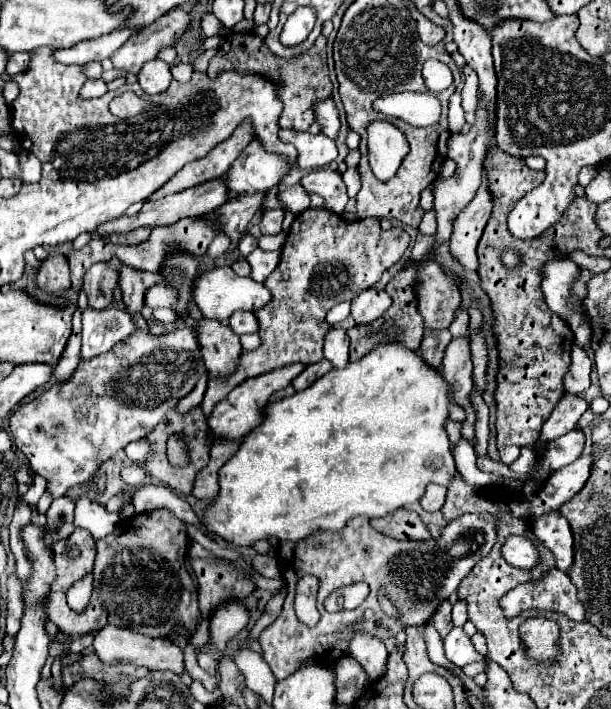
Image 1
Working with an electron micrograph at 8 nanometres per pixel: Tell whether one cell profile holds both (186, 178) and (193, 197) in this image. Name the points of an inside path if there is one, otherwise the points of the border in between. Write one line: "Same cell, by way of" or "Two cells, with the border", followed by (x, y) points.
Two cells, with the border (147, 201), (158, 201), (176, 192), (183, 192), (188, 188), (196, 187), (198, 184), (205, 184), (222, 178)

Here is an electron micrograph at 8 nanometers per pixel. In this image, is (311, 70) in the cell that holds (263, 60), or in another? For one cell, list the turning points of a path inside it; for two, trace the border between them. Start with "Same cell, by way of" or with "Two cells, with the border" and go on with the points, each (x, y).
Same cell, by way of (310, 71)

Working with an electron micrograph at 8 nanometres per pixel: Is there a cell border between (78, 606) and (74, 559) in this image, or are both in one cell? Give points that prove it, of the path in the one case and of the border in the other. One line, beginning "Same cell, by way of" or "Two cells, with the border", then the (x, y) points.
Two cells, with the border (66, 593), (76, 582), (82, 580), (89, 573), (93, 572)

